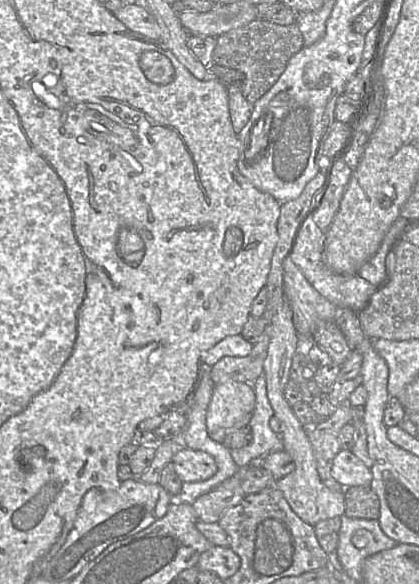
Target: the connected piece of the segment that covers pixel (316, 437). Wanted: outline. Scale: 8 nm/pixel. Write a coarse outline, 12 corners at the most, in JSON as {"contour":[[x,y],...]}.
{"contour":[[349,404],[308,429],[316,469],[330,490],[345,487],[331,476],[341,450],[339,432],[355,416]]}

